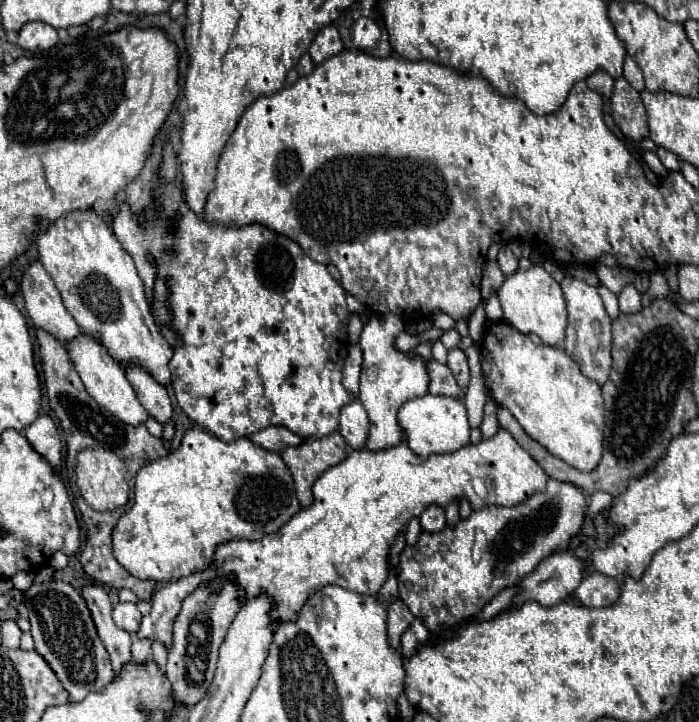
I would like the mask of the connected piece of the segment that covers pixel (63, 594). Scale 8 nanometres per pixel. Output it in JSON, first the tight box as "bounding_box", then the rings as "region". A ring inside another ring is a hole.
{"bounding_box":[24,581,114,701],"region":[[[64,581],[32,585],[24,593],[24,605],[30,611],[30,633],[34,637],[36,651],[54,669],[54,673],[70,693],[72,701],[82,701],[82,697],[92,691],[104,689],[104,685],[112,681],[114,671],[110,667],[110,657],[98,639],[90,611],[78,589]]]}

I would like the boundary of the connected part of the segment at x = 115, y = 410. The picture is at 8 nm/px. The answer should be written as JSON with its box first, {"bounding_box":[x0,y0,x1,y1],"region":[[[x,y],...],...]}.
{"bounding_box":[66,333,150,425],"region":[[[80,333],[78,337],[74,337],[72,341],[66,341],[66,349],[68,349],[68,355],[88,391],[90,397],[96,399],[96,403],[106,409],[108,413],[112,413],[114,417],[118,417],[120,421],[128,423],[128,425],[140,425],[140,423],[146,423],[146,419],[150,417],[148,411],[140,405],[132,385],[128,383],[122,367],[110,357],[110,353],[104,349],[104,345],[100,345],[98,341],[94,341],[92,337]]]}

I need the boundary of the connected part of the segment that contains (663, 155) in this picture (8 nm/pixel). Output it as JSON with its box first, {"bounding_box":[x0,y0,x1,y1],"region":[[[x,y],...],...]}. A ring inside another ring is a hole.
{"bounding_box":[656,149,680,171],"region":[[[656,149],[656,155],[658,155],[658,159],[662,161],[662,165],[668,169],[668,171],[678,171],[680,169],[680,161],[678,161],[678,157],[674,155],[674,153],[670,153],[670,151],[666,151],[666,149]]]}

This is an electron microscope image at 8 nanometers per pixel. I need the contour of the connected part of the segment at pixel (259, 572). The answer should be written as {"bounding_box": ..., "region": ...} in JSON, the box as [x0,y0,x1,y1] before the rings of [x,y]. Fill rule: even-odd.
{"bounding_box":[136,429,546,649],"region":[[[500,429],[492,439],[482,439],[478,445],[466,445],[454,453],[448,455],[430,455],[426,461],[414,455],[404,443],[394,445],[384,451],[368,451],[360,449],[350,453],[342,463],[330,467],[324,471],[318,481],[312,487],[314,503],[300,509],[288,525],[278,529],[272,535],[264,535],[258,541],[250,539],[236,539],[218,545],[214,553],[212,565],[208,565],[202,571],[196,571],[188,577],[180,577],[178,581],[172,581],[168,585],[162,585],[154,591],[152,609],[148,615],[142,617],[140,629],[136,637],[158,641],[166,649],[172,647],[172,625],[180,613],[182,601],[186,595],[194,593],[200,585],[212,583],[212,579],[234,579],[234,585],[240,587],[246,595],[240,599],[244,605],[256,593],[268,593],[272,597],[272,621],[276,623],[288,623],[296,621],[302,605],[306,599],[320,591],[324,585],[340,585],[342,589],[364,593],[364,595],[376,595],[378,589],[388,579],[388,551],[394,543],[398,531],[402,531],[412,517],[418,517],[430,503],[436,503],[440,507],[446,507],[450,501],[466,497],[474,509],[480,509],[484,505],[504,505],[512,507],[528,499],[536,491],[546,489],[546,473],[544,469],[516,443],[516,439]]]}

